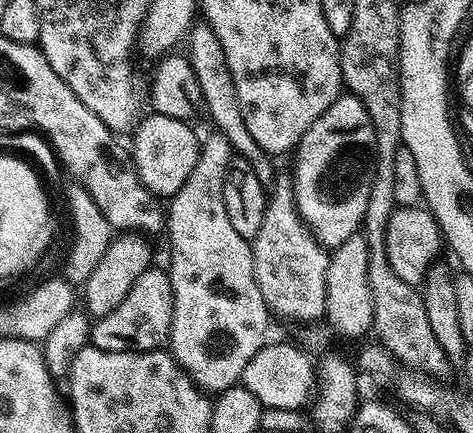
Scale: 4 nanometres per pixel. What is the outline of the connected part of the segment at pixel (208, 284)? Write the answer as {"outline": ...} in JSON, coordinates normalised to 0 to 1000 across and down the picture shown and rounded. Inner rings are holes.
{"outline":[[[461,300],[425,323],[425,349],[408,402],[391,411],[391,430],[359,455],[349,480],[349,545],[362,552],[362,619],[357,635],[370,700],[357,778],[357,811],[370,834],[404,866],[404,880],[440,910],[461,910],[507,885],[518,845],[535,818],[567,792],[564,764],[573,758],[575,723],[564,718],[560,688],[552,688],[548,630],[539,624],[539,587],[533,566],[484,513],[484,485],[476,485],[471,413],[488,390],[493,349],[484,321]]]}

